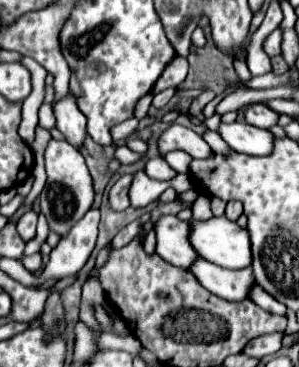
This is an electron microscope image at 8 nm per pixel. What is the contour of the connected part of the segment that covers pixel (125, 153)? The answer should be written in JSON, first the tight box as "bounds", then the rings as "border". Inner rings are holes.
{"bounds":[116,146,142,164],"border":[[[118,146],[118,148],[116,148],[116,158],[120,160],[120,164],[132,164],[132,162],[140,160],[142,154],[134,154],[130,148],[126,148],[126,146]]]}

